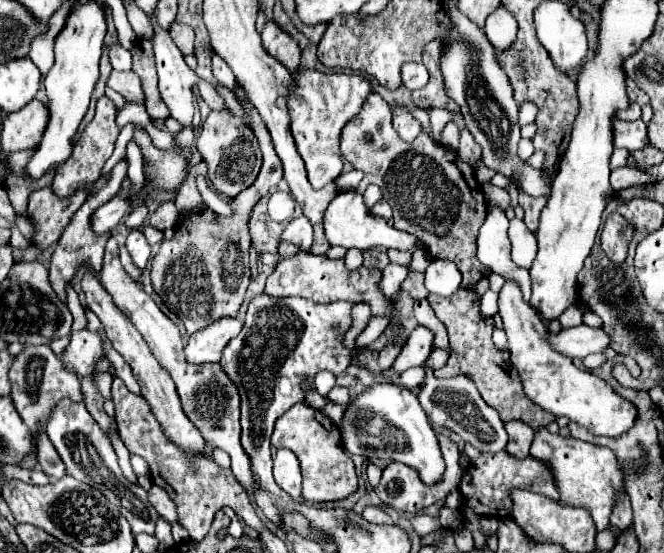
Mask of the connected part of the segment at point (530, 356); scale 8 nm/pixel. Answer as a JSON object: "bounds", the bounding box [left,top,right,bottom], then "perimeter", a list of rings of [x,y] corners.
{"bounds":[498,278,638,436],"perimeter":[[[506,278],[500,296],[498,296],[498,312],[504,322],[504,330],[508,336],[510,362],[518,370],[524,386],[524,394],[538,406],[542,406],[552,416],[566,416],[570,422],[584,426],[588,432],[596,436],[622,436],[628,432],[638,418],[636,406],[618,396],[612,386],[598,378],[590,370],[580,370],[572,364],[570,358],[552,350],[548,344],[548,330],[540,316],[522,300],[520,284],[514,278]]]}

